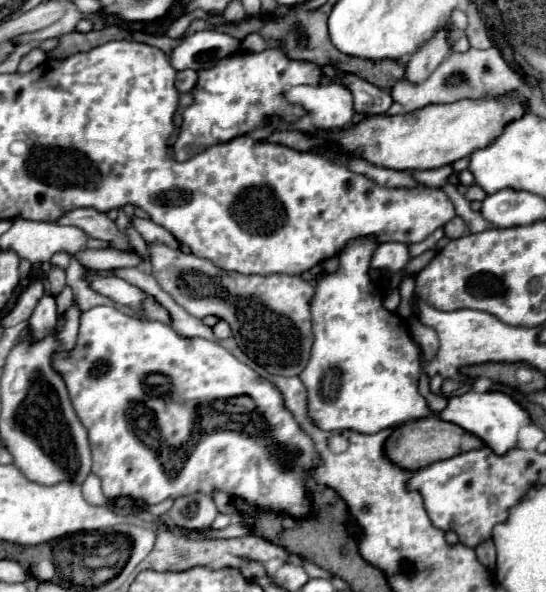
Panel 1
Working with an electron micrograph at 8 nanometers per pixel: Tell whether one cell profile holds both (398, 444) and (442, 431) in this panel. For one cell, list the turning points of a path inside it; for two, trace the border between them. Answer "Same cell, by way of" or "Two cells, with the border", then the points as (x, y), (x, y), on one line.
Same cell, by way of (420, 436)

